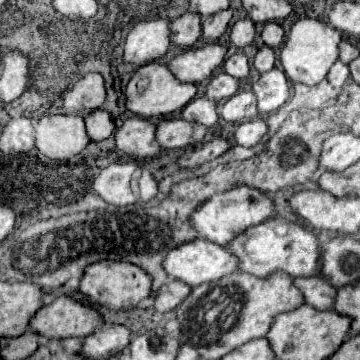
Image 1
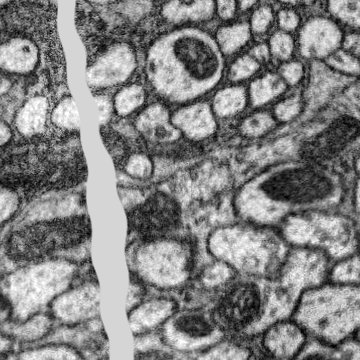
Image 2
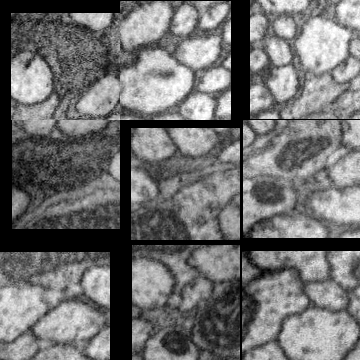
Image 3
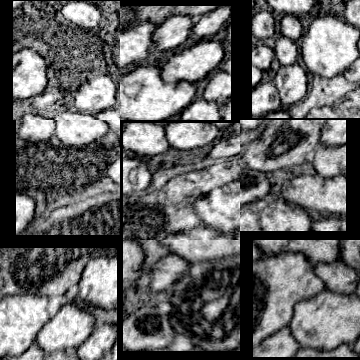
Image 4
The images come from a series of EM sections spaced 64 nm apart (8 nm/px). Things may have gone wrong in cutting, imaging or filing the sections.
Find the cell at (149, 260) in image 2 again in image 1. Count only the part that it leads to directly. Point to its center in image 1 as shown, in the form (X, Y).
(119, 286)

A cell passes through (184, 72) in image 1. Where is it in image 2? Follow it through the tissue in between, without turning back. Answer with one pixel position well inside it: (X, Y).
(232, 37)

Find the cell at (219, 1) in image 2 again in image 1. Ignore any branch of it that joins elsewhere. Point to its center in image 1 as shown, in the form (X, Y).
(186, 32)

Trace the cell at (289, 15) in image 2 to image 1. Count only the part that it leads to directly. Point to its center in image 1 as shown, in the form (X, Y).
(273, 34)

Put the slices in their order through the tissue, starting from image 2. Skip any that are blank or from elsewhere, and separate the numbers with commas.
2, 3, 4, 1

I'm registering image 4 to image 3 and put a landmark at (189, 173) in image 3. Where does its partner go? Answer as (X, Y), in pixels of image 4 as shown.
(183, 163)

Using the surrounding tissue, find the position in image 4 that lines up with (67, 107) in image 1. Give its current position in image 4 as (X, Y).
(77, 109)

